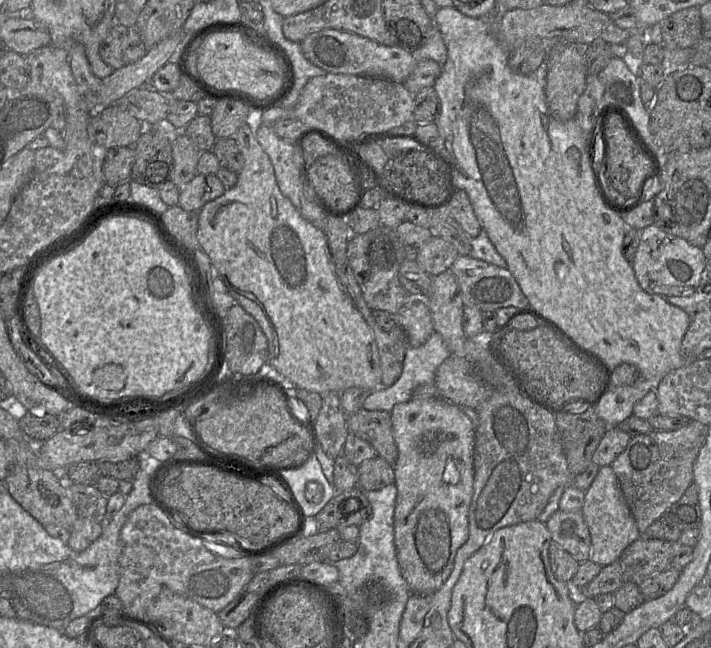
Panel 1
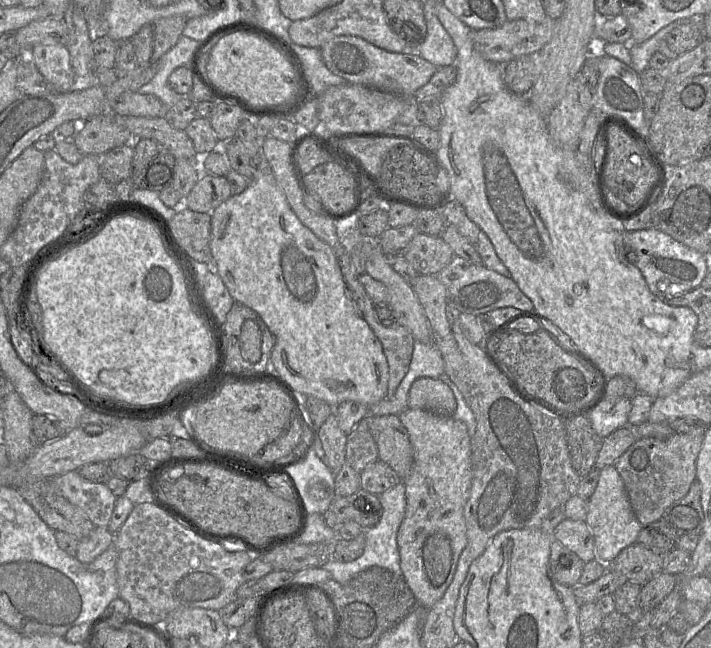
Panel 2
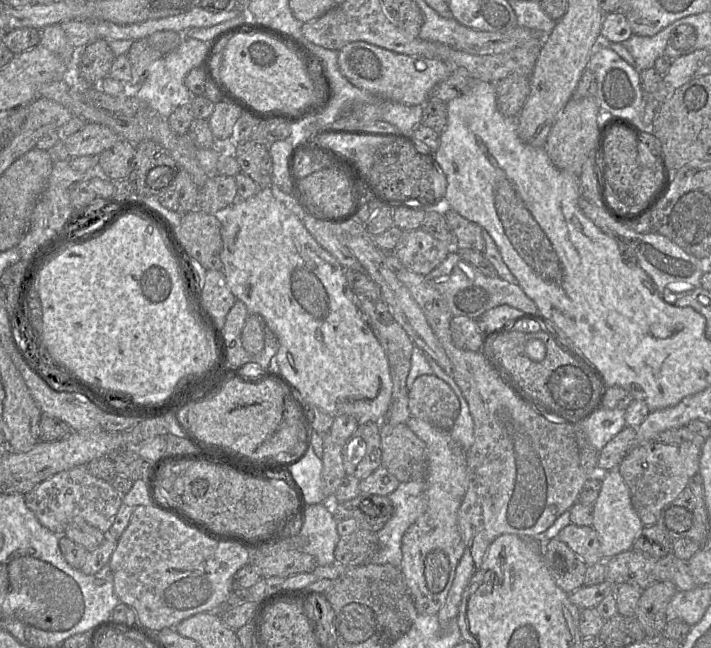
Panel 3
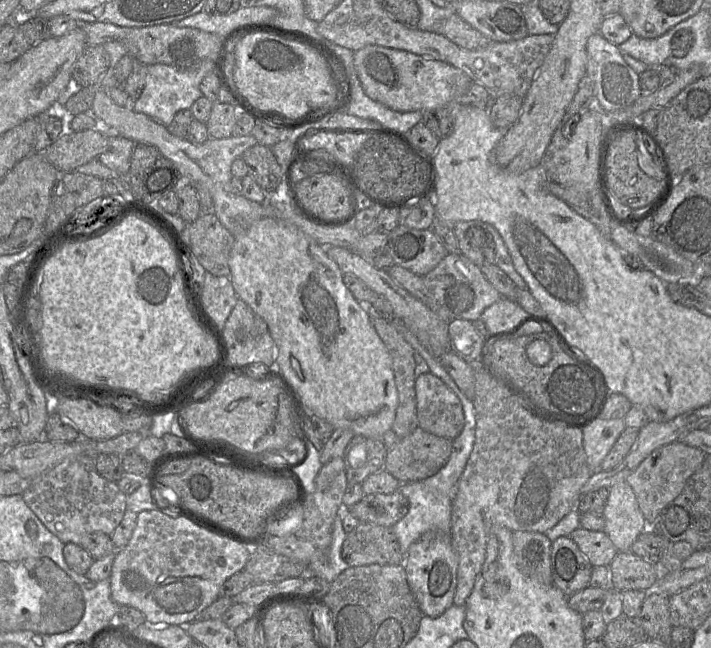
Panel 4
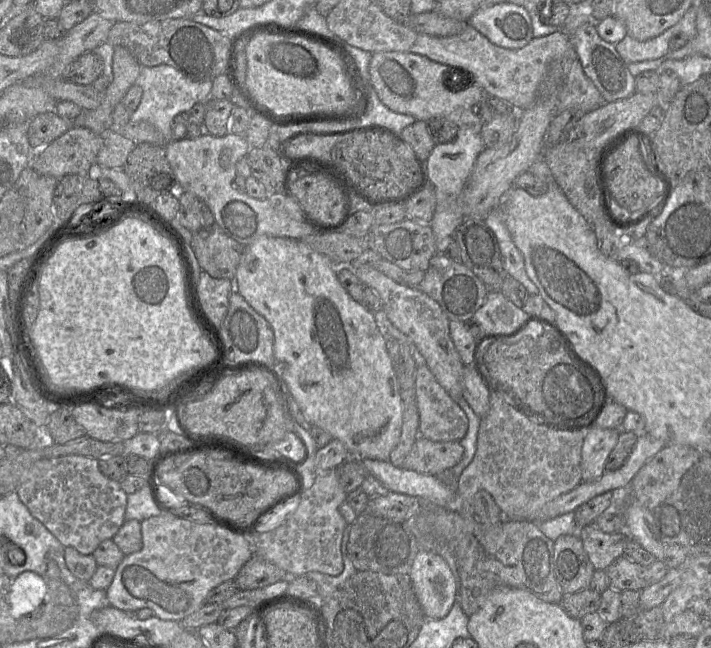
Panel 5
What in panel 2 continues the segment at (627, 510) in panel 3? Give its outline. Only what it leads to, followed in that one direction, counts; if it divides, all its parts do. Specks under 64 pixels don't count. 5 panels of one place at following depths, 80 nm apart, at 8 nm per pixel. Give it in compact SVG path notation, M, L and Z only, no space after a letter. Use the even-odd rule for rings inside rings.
M613 465L599 470L596 488L587 500L585 522L593 535L595 559L604 564L610 563L622 549L638 539L643 526L631 508L623 480Z

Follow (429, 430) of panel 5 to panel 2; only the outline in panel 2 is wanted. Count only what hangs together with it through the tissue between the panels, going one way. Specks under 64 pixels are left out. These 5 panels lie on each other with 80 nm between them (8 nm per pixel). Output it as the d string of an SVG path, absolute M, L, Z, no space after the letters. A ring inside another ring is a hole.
M421 377L410 387L408 408L423 409L442 417L453 417L457 402L450 387L440 378Z

